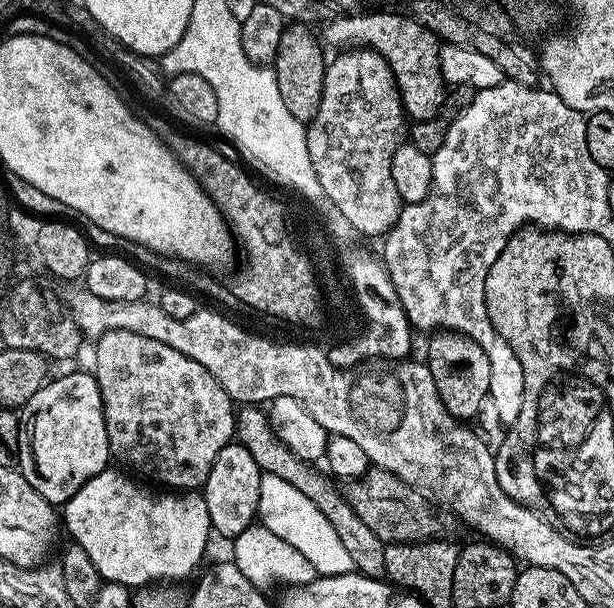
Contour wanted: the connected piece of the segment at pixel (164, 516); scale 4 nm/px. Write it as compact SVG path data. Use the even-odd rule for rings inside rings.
M117 468L99 471L94 478L87 480L87 484L83 484L83 488L79 488L79 492L75 492L75 496L71 496L69 502L64 503L63 526L65 522L70 536L73 537L72 541L87 552L91 564L106 583L117 582L128 588L138 588L157 584L162 580L179 580L175 578L189 577L192 579L198 573L197 565L205 554L205 545L209 542L209 534L211 535L204 493L161 492L165 494L156 494L155 491L148 490L153 488L142 484L136 477L120 469L117 469L118 471L113 469Z

